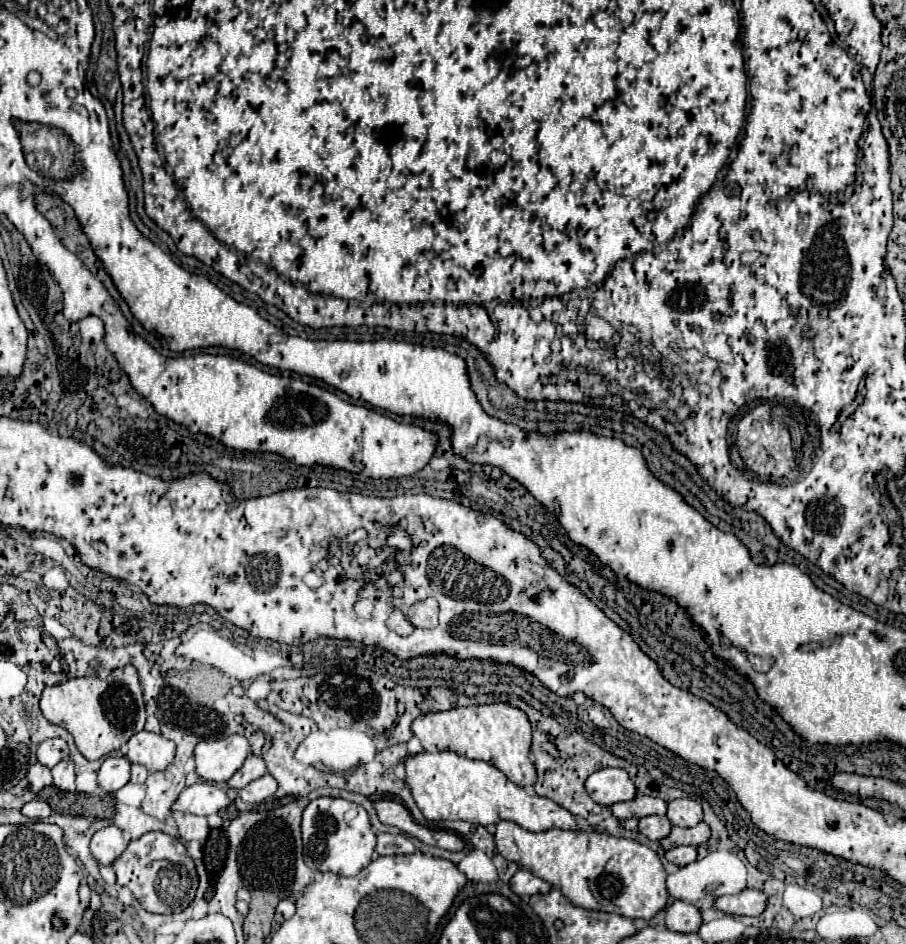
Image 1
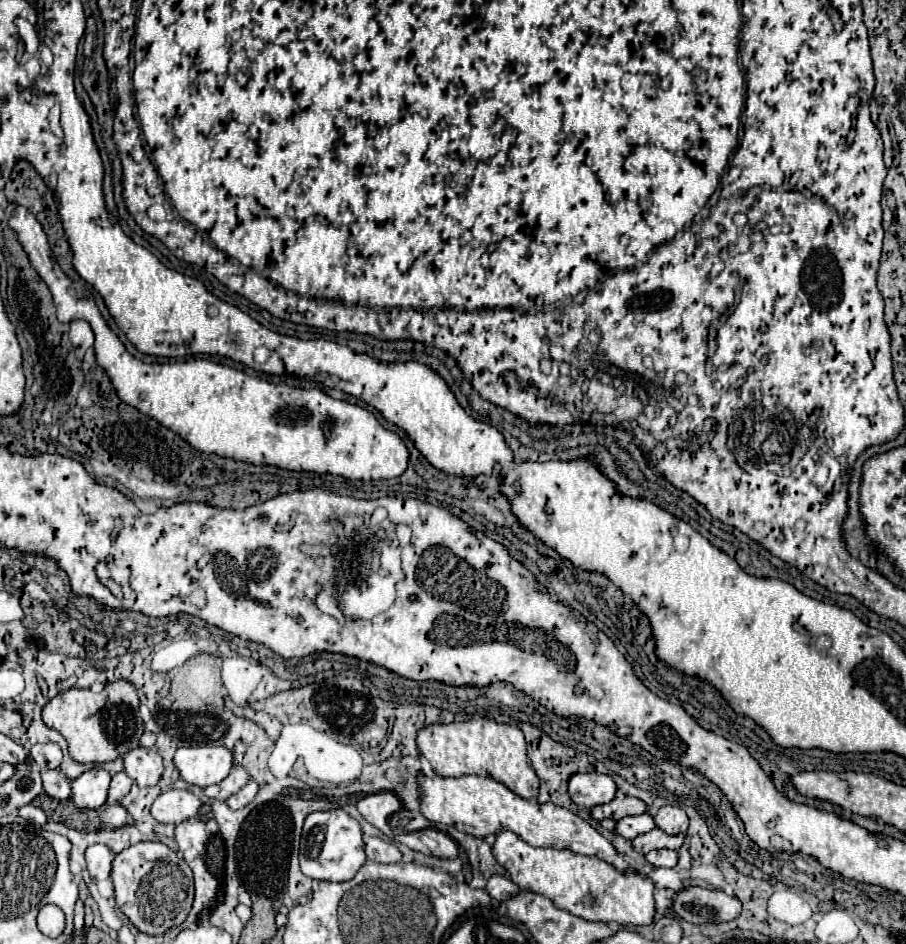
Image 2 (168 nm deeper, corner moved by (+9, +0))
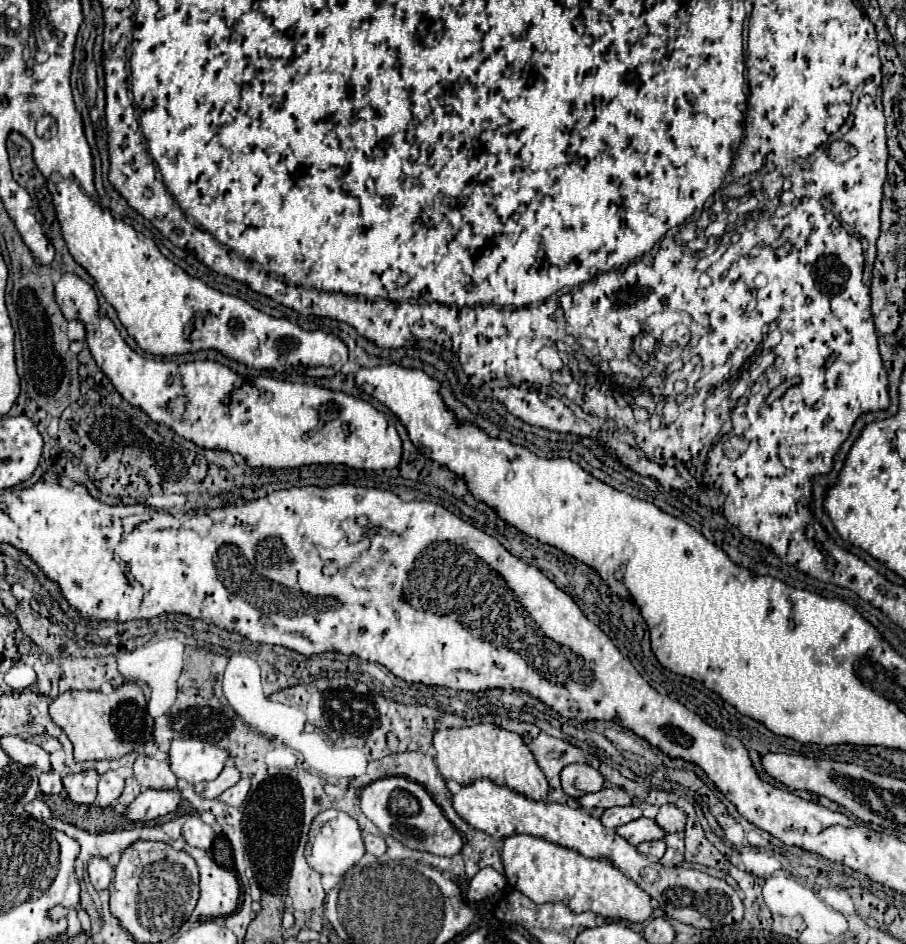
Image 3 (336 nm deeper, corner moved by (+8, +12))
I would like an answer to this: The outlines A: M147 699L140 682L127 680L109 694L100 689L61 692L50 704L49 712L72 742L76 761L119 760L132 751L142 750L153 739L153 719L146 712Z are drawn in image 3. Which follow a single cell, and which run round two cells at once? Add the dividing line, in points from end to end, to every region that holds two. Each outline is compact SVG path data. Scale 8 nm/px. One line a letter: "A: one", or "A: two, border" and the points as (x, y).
A: one

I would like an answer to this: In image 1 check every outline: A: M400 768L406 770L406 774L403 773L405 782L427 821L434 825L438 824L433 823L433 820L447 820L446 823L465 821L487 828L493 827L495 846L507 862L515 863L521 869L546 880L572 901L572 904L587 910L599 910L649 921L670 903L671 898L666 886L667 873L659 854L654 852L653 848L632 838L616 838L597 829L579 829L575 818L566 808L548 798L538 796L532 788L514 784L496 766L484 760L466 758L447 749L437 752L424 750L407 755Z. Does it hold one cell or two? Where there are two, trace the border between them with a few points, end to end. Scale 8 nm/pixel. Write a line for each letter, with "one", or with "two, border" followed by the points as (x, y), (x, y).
A: two, border (492, 826), (502, 819), (510, 819), (532, 831), (543, 831), (555, 826), (578, 829)

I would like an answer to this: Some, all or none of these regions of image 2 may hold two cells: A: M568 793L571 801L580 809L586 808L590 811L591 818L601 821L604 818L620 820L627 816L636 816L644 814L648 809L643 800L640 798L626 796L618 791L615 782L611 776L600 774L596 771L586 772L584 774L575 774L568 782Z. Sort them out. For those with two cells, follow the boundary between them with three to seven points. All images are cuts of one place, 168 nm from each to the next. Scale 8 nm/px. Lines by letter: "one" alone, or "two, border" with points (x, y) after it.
A: two, border (618, 791), (609, 801), (598, 803), (590, 811)

